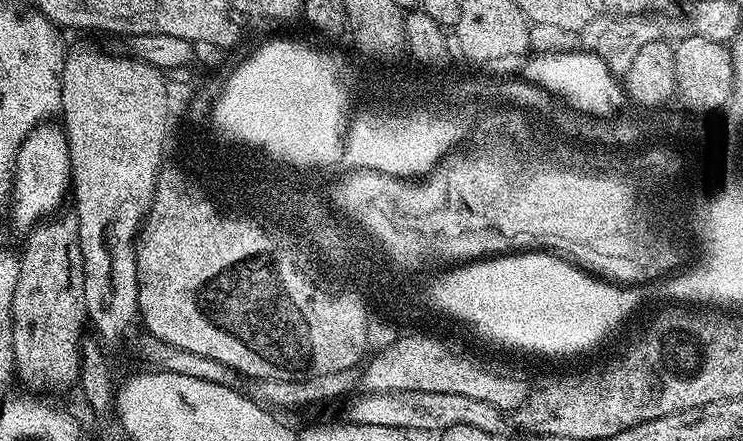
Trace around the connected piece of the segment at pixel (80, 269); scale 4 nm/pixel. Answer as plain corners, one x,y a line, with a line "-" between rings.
53,215
45,218
27,233
28,241
24,252
19,253
20,269
18,286
14,290
12,321
14,322
14,362
15,375
25,384
25,389
68,388
80,379
80,345
85,339
84,324
89,323
86,310
86,282
84,281
84,263
82,246
78,234
78,222
75,215

